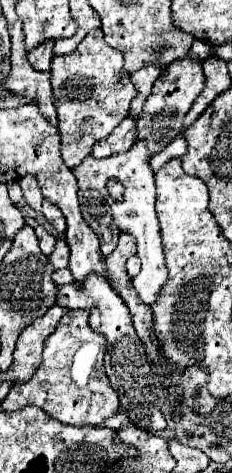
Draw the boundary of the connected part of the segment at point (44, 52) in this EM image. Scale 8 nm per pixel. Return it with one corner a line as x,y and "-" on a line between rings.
52,41
40,43
38,47
28,51
28,61
34,69
38,71
50,71
50,61
52,61

